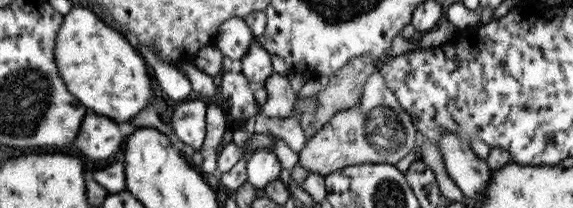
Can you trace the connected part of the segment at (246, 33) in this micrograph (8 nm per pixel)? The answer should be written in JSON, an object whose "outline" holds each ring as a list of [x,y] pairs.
{"outline":[[[235,17],[221,22],[215,38],[213,45],[221,52],[221,55],[230,58],[235,66],[240,62],[240,58],[247,54],[254,39],[245,21]]]}

